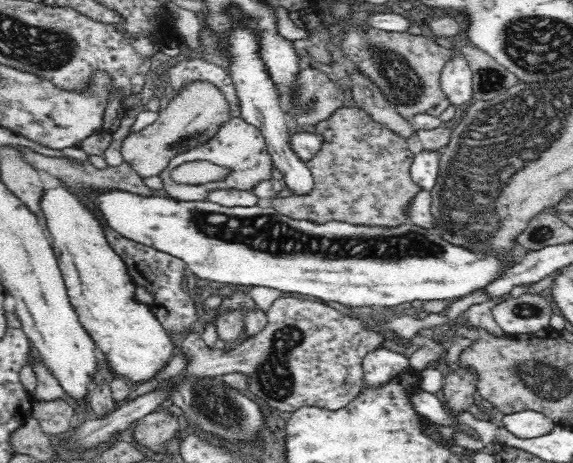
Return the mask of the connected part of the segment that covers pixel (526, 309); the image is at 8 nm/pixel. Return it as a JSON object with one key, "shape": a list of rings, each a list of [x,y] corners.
{"shape":[[[522,295],[520,299],[508,299],[494,309],[494,319],[498,325],[508,333],[508,335],[540,335],[540,331],[550,327],[550,317],[552,317],[550,303],[542,295]]]}

